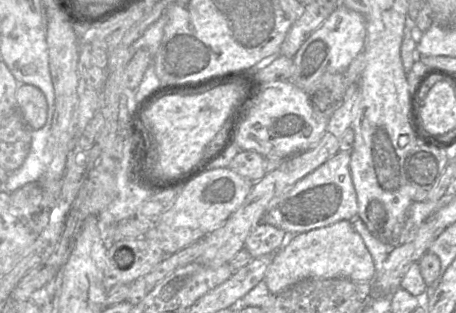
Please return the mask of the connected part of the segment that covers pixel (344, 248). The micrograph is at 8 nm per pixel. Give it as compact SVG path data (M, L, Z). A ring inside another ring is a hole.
M342 220L332 225L313 229L311 231L290 235L285 244L274 253L268 266L264 281L271 294L280 293L305 278L336 279L346 278L355 282L370 282L376 276L373 259L368 252L362 238L354 230L352 221Z

